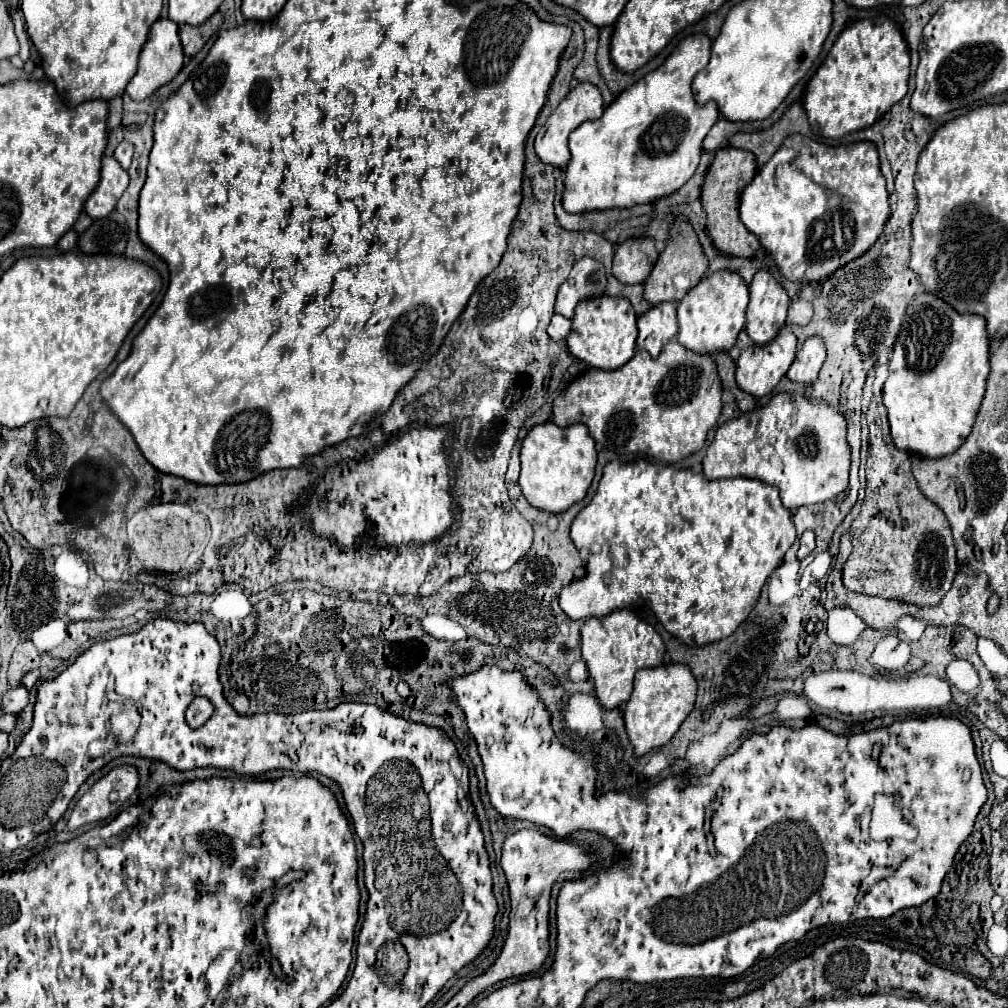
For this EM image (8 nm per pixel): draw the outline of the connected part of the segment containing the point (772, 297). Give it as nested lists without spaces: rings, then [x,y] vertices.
[[[759,270],[749,286],[749,306],[745,330],[749,338],[763,346],[771,342],[783,328],[787,318],[789,296],[785,288],[767,272]]]

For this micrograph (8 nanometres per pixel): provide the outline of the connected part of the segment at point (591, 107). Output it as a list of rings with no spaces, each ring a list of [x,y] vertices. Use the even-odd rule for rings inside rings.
[[[577,84],[567,96],[565,100],[555,108],[555,112],[549,116],[549,120],[545,122],[545,126],[541,128],[541,132],[535,138],[535,152],[537,156],[545,162],[551,164],[555,168],[565,168],[565,164],[569,162],[569,148],[567,148],[567,138],[569,134],[583,122],[587,120],[597,120],[603,114],[603,98],[599,94],[599,90],[593,84]]]

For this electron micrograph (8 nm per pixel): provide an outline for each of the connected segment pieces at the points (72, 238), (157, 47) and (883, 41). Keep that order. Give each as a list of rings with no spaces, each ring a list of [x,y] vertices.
[[[69,230],[65,232],[65,236],[57,242],[57,248],[63,250],[63,252],[71,252],[77,248],[77,232],[75,230]]]
[[[159,18],[153,28],[151,28],[151,34],[149,34],[149,40],[147,44],[143,46],[143,54],[141,54],[141,62],[139,62],[139,70],[137,74],[129,80],[127,88],[125,88],[125,94],[131,98],[131,100],[145,100],[149,98],[157,88],[165,86],[167,82],[171,82],[179,70],[183,68],[183,50],[181,50],[181,42],[179,42],[179,26],[169,20],[169,18]]]
[[[865,18],[847,26],[807,84],[803,108],[811,130],[823,138],[841,138],[871,126],[907,94],[907,78],[907,42],[891,18]]]

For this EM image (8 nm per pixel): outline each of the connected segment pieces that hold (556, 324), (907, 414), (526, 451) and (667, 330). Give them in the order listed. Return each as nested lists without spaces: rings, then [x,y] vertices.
[[[553,314],[551,324],[549,324],[549,328],[547,328],[549,336],[551,336],[553,340],[563,340],[563,338],[567,338],[569,330],[571,330],[571,320],[565,318],[565,316],[561,316],[561,314]]]
[[[921,292],[907,308],[895,352],[889,360],[889,376],[883,386],[883,404],[887,408],[893,444],[905,452],[923,458],[941,458],[953,454],[969,436],[979,404],[985,394],[989,374],[989,338],[983,316],[961,316],[943,300]]]
[[[553,422],[531,428],[521,448],[521,476],[519,486],[527,502],[547,512],[565,512],[575,502],[583,500],[595,476],[597,450],[585,424],[561,428]]]
[[[661,302],[645,316],[637,318],[637,348],[647,350],[653,358],[659,356],[661,348],[677,334],[677,304],[675,302]]]

